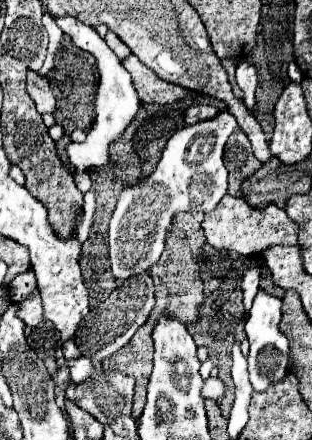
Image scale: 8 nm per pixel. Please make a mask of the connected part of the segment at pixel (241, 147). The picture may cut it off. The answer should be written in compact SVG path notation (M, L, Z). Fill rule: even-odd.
M243 130L233 132L225 144L225 168L229 170L229 194L241 196L243 180L247 180L247 176L253 176L261 166L263 164L253 156L253 148L245 132Z

